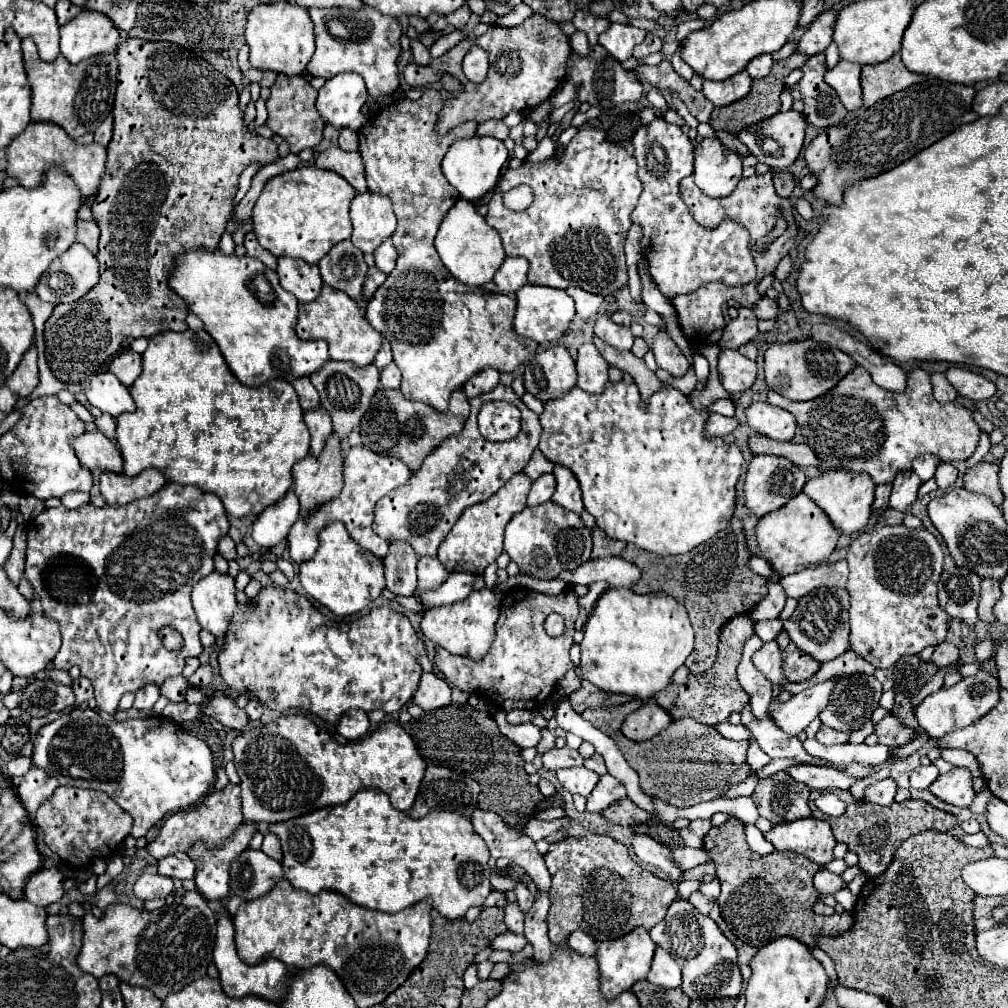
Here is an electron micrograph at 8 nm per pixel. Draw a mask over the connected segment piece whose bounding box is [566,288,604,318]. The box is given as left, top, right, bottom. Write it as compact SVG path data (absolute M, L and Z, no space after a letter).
M568 288L566 292L574 298L574 302L576 302L576 314L580 318L592 318L598 312L598 308L600 308L600 304L604 300L602 296L584 292L582 288Z

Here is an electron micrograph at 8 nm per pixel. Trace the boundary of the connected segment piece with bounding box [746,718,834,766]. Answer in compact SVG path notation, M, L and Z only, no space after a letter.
M770 718L766 720L752 720L746 724L754 736L754 740L760 744L760 748L770 756L770 758L796 758L802 764L818 764L818 766L834 766L830 762L818 762L812 758L804 748L802 742L796 736L786 736L784 730L780 730Z

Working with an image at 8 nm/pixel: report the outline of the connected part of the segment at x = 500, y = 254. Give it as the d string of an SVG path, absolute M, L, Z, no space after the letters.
M460 198L442 220L440 230L436 234L436 250L440 254L442 264L456 280L476 288L484 286L486 282L492 282L496 270L506 258L500 234L496 234L496 230L492 230L492 226L488 226L486 220L476 212L476 206L464 198Z

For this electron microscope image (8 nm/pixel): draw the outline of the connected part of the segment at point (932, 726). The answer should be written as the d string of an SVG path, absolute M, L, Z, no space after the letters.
M980 670L976 676L962 678L956 686L952 688L940 688L938 692L926 696L922 704L916 708L916 718L918 724L928 730L930 738L942 738L944 734L952 730L960 730L988 714L1000 700L1000 682L994 678L990 672Z

